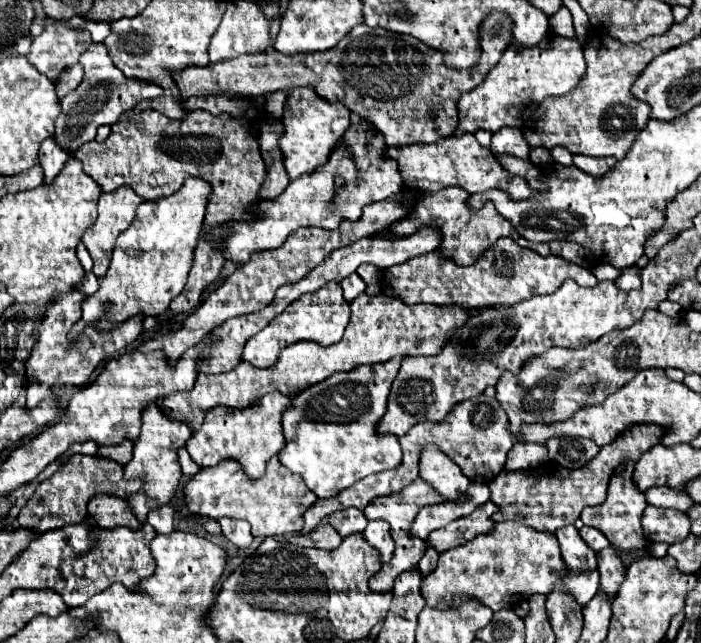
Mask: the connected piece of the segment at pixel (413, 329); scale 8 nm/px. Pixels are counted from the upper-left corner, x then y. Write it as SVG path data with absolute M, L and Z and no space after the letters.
M384 293L380 295L358 295L350 303L352 315L350 323L344 331L344 337L338 343L332 343L328 347L300 341L292 347L286 347L278 361L268 369L252 367L250 363L240 363L228 373L216 373L216 375L204 375L200 373L194 387L190 391L176 391L168 395L162 401L162 407L166 413L178 421L188 423L194 431L202 425L204 413L216 405L236 407L244 409L252 403L258 403L266 393L280 391L286 395L294 395L312 383L320 383L326 377L340 373L340 371L352 371L360 365L372 365L372 363L384 363L392 357L408 357L408 355L438 355L444 345L450 341L454 331L462 327L470 319L470 311L460 305L428 305L428 303L416 303L406 305L402 299L388 297Z

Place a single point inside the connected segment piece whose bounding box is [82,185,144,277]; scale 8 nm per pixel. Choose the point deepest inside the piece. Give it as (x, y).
(116, 211)

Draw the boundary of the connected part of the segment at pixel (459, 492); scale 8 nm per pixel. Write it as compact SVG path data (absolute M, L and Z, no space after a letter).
M436 447L424 449L420 457L420 477L430 483L446 501L460 499L470 485L470 479L460 471L460 467Z

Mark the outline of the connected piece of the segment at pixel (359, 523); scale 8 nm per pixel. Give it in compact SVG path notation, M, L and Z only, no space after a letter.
M348 507L348 509L342 509L342 511L336 511L328 517L328 523L342 535L342 537L348 537L352 533L362 533L364 527L368 525L364 513L356 507Z

